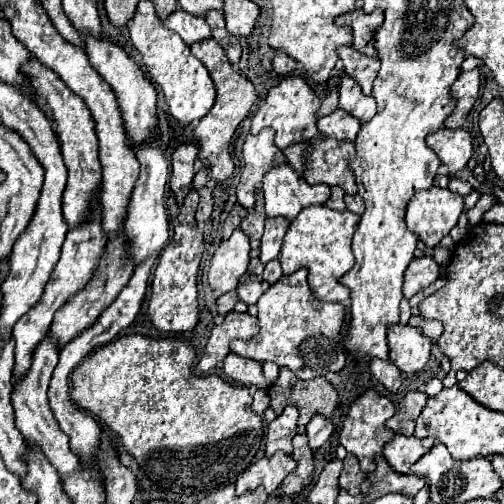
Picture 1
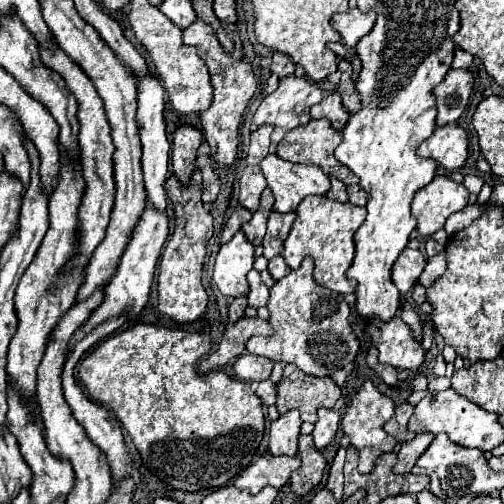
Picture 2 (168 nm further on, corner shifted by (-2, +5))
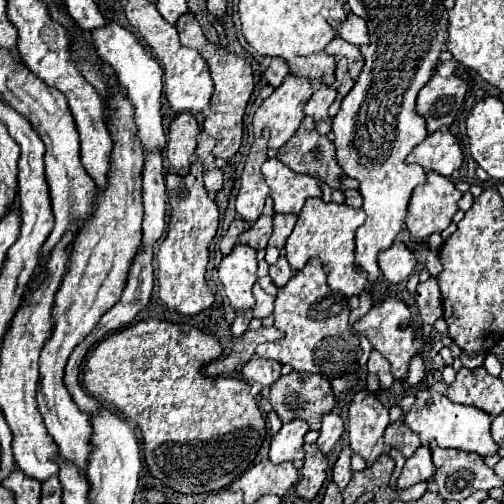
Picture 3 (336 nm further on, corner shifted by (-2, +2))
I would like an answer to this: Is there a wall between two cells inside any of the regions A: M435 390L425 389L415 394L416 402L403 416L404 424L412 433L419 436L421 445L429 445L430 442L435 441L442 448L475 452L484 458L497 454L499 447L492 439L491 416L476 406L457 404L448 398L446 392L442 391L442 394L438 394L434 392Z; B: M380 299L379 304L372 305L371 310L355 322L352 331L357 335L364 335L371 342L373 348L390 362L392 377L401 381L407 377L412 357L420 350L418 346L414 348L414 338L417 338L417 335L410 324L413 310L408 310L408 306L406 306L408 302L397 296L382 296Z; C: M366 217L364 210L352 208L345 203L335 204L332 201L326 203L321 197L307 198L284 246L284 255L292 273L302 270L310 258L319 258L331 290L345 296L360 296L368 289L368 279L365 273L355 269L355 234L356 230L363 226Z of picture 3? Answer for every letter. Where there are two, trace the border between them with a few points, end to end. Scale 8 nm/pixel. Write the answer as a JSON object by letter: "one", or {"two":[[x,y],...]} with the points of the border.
{"A":"one","B":"one","C":"one"}

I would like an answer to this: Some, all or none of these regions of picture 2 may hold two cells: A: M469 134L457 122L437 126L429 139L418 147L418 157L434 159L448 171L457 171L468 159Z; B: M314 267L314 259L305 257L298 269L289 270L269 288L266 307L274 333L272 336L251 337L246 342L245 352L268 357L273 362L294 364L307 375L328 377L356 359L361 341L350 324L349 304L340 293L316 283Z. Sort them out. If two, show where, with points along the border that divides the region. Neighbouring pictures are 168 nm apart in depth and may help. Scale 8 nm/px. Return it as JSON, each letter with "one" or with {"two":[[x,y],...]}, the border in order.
{"A":"one","B":"one"}

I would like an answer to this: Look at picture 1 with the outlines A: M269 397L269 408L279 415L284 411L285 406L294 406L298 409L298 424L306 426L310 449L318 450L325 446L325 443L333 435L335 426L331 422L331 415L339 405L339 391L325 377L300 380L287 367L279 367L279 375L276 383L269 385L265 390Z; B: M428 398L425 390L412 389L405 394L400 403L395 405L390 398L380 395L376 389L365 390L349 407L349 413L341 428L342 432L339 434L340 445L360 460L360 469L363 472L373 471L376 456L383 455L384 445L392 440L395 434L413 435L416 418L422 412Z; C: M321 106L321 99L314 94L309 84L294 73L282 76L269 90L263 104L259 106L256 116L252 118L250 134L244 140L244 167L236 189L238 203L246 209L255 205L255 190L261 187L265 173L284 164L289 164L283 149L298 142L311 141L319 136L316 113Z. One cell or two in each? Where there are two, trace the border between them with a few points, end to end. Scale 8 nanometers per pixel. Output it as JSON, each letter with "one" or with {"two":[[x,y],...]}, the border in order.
{"A":{"two":[[330,419],[320,413],[316,413],[306,425]]},"B":{"two":[[395,405],[394,412],[386,421],[386,425],[395,433]]},"C":{"two":[[250,133],[256,134],[268,126],[274,132],[274,142],[282,149]]}}

